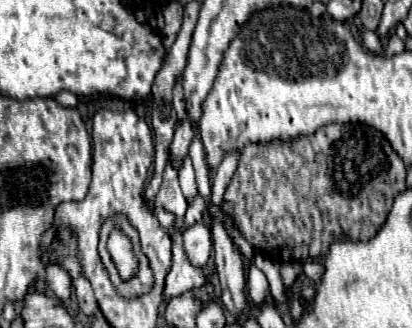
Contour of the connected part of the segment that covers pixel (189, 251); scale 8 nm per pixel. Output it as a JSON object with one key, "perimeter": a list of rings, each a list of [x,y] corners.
{"perimeter":[[[196,223],[184,231],[184,251],[192,265],[204,267],[210,259],[214,245],[214,237],[210,237],[210,227],[204,223]]]}

